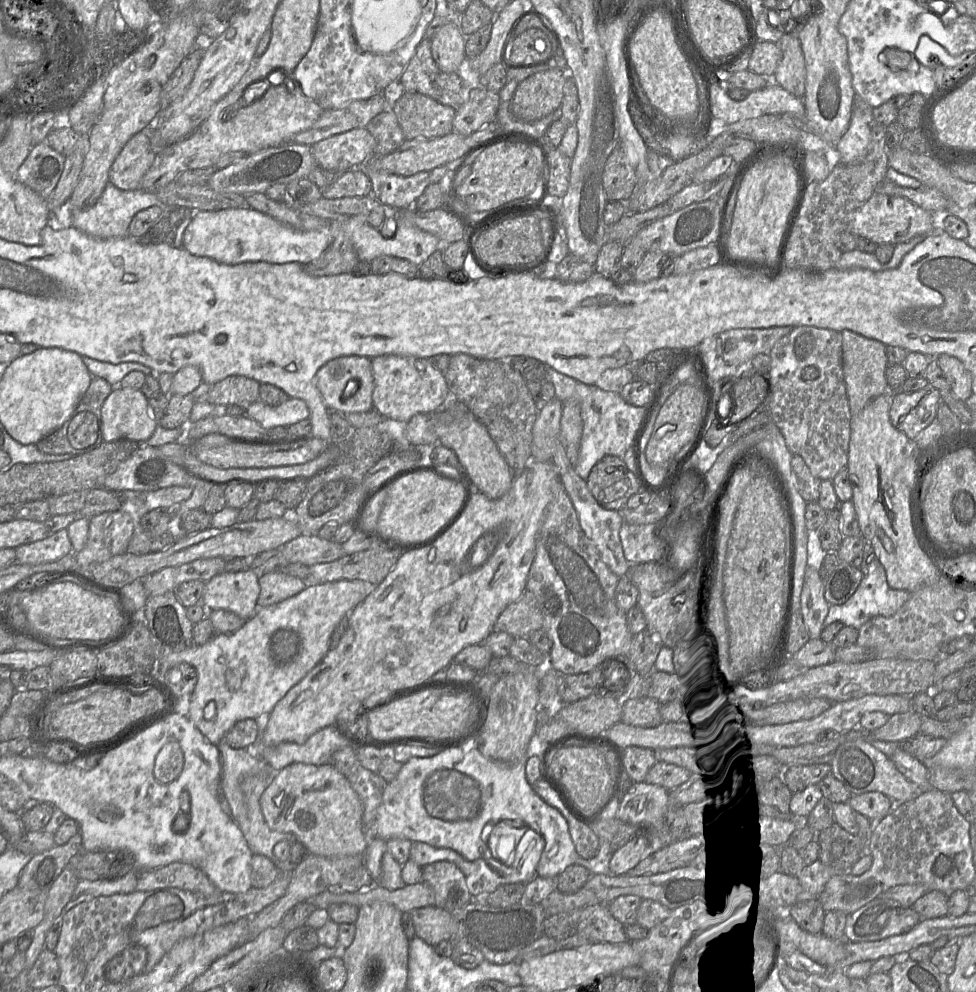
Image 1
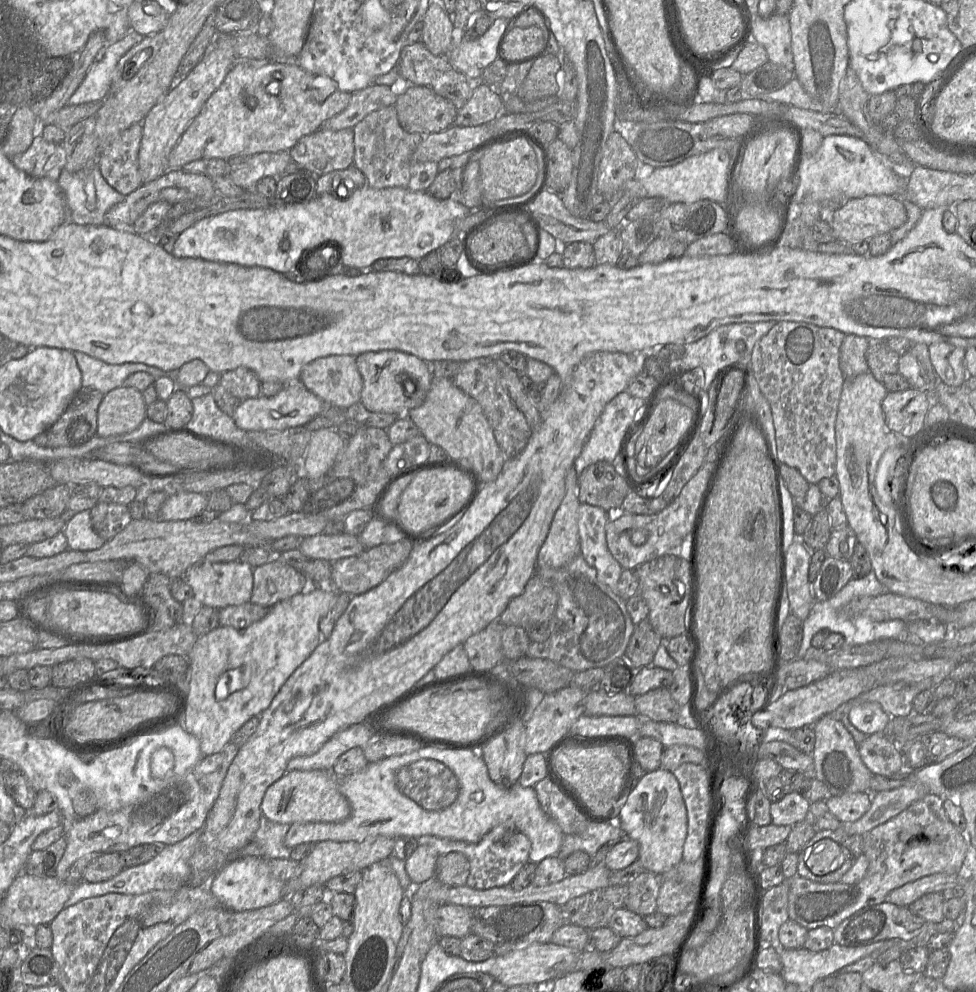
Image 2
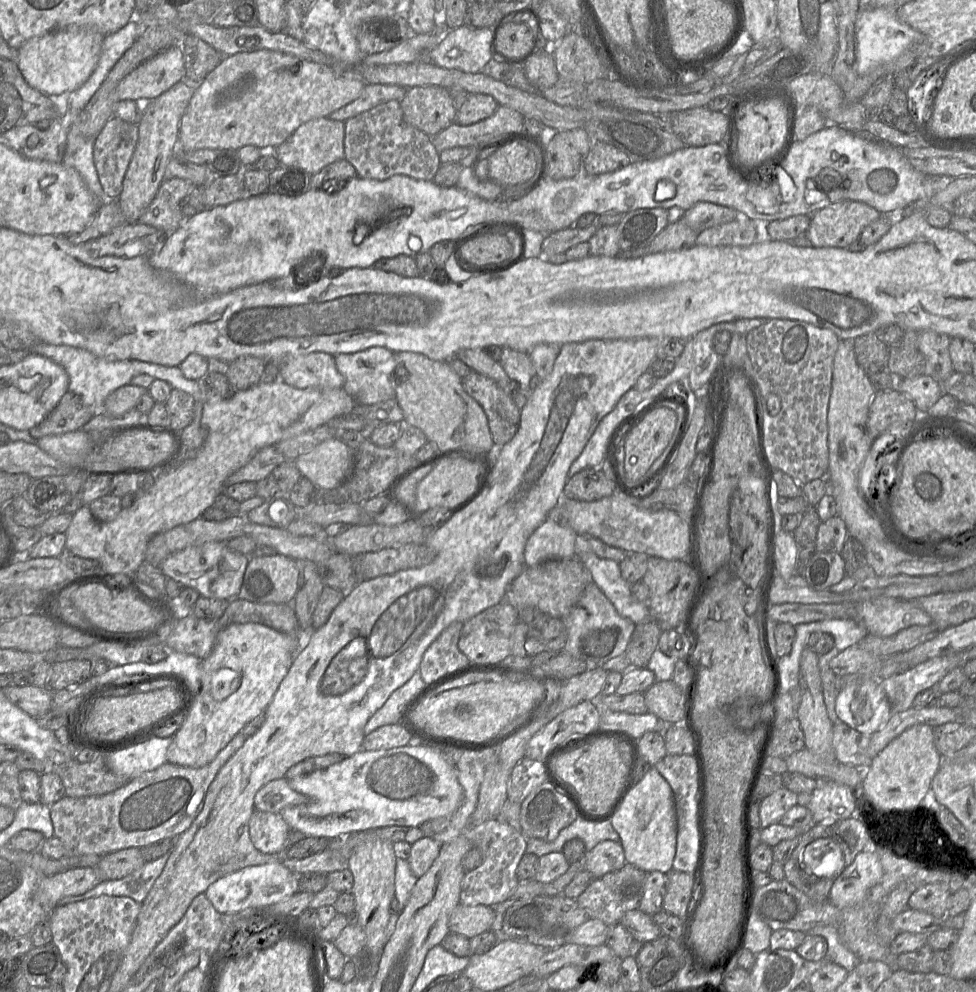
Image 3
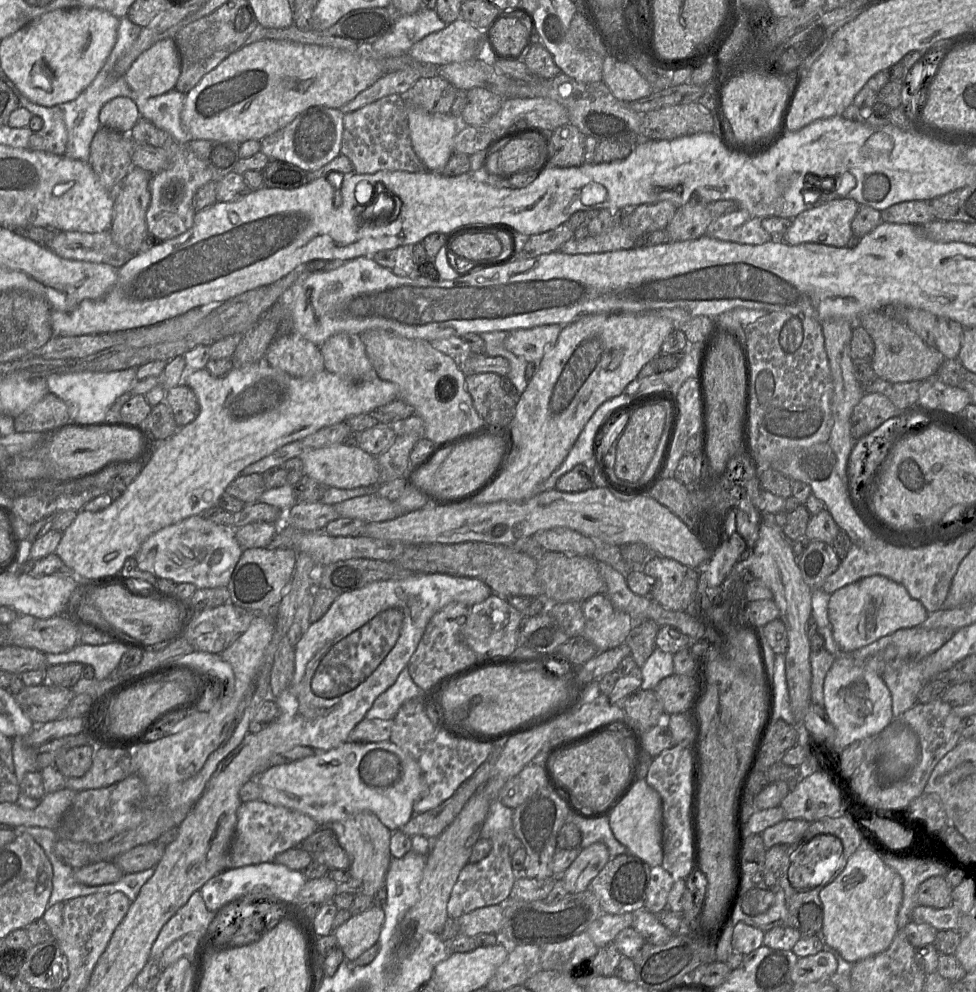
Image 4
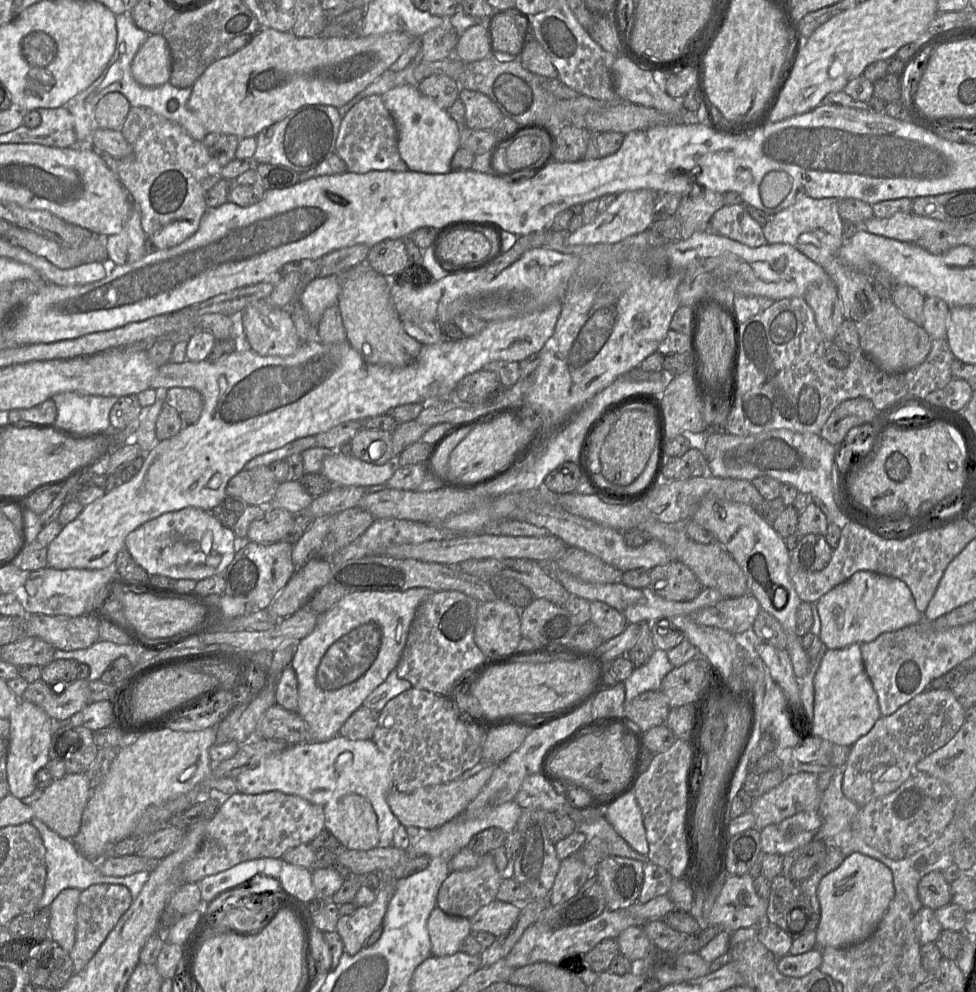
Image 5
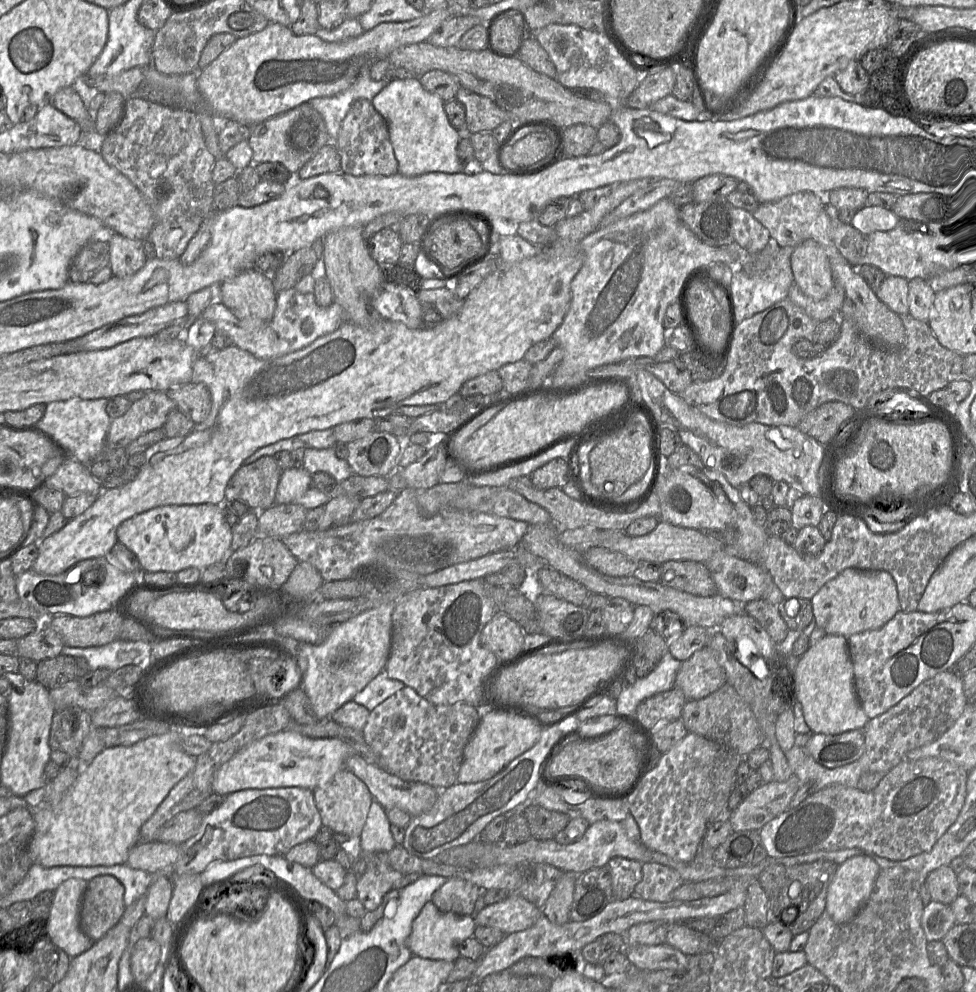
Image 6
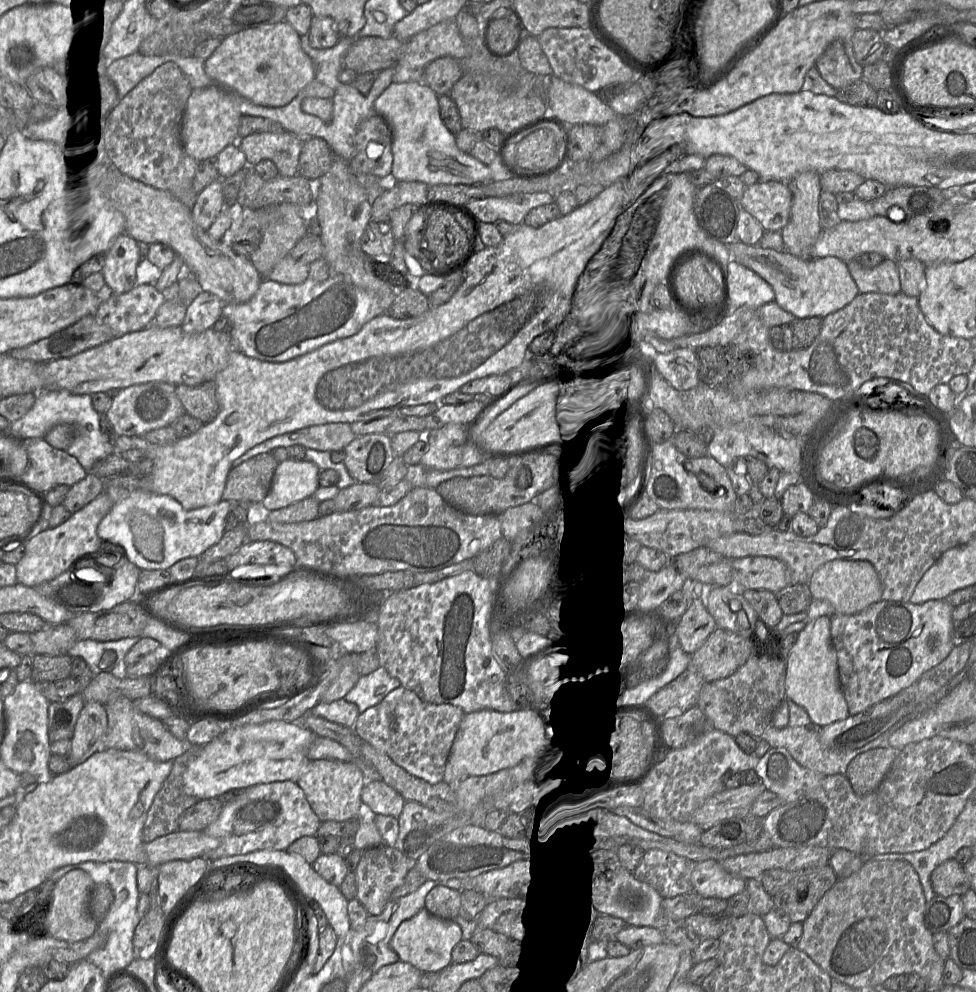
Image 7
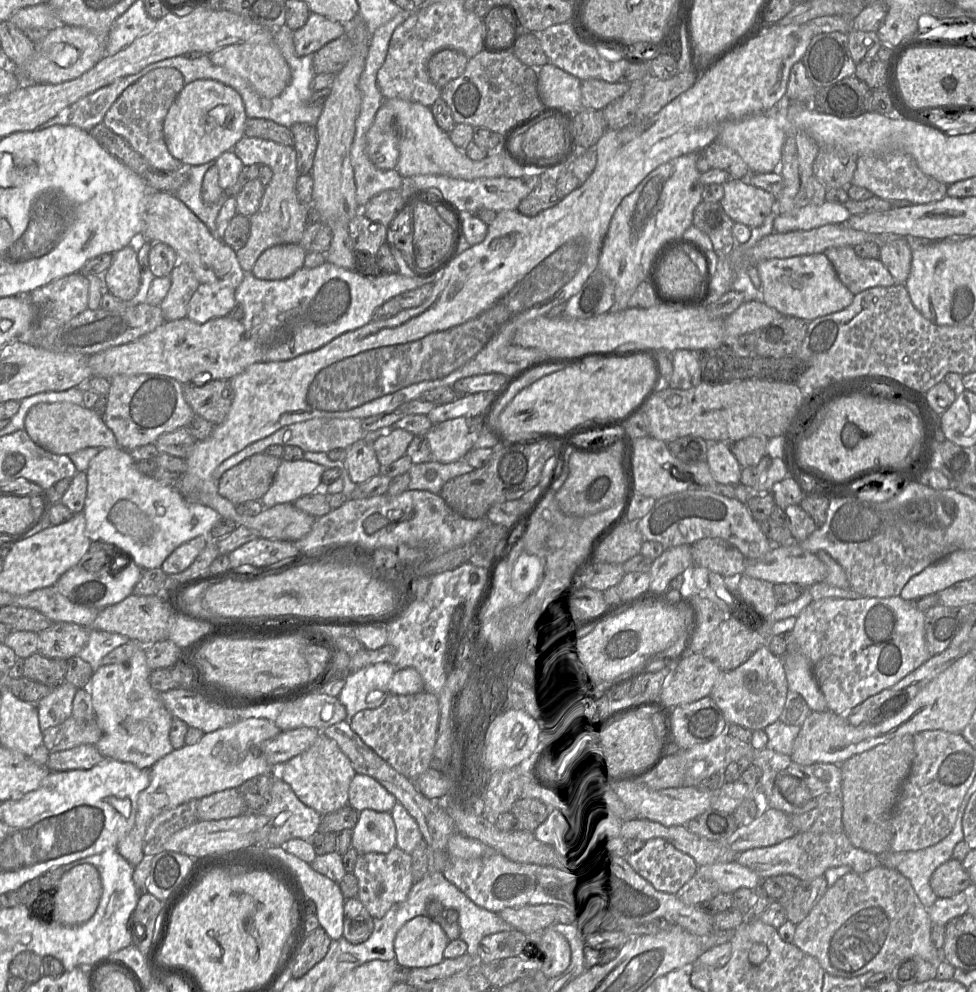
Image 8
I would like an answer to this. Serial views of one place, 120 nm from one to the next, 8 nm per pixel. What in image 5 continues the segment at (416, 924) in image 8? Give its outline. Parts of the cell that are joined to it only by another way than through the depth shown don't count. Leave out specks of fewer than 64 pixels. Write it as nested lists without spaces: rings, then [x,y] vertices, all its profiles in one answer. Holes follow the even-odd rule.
[[[434,907],[427,920],[427,930],[431,942],[431,955],[444,957],[459,951],[462,941],[469,936],[469,919],[450,916],[439,907]]]

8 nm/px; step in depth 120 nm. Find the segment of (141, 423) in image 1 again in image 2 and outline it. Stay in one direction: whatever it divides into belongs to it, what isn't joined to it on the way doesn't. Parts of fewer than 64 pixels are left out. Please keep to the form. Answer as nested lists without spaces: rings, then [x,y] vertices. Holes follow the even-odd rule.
[[[122,385],[104,395],[97,413],[97,436],[107,438],[130,433],[146,418],[142,393]]]

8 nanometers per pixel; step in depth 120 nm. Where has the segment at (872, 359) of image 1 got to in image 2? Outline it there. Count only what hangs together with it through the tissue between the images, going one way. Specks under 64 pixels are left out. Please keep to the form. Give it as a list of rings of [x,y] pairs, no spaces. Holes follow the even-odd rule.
[[[846,334],[840,348],[840,368],[845,379],[869,372],[866,361],[869,345],[870,340],[866,337]]]

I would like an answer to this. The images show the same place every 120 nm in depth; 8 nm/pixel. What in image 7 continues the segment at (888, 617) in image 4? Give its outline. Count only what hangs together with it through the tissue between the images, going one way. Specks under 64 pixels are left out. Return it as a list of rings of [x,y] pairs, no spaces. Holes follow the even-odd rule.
[[[833,560],[823,564],[813,574],[808,583],[813,599],[826,600],[834,608],[835,613],[842,615],[854,615],[867,607],[882,600],[883,585],[873,565],[864,560]]]

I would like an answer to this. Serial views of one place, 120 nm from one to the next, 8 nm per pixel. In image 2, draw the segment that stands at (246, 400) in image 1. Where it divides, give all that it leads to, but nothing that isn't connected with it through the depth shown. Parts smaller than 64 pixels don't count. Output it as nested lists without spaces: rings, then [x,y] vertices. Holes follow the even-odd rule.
[[[246,367],[226,371],[219,380],[219,385],[241,401],[260,396],[261,383],[256,373]]]

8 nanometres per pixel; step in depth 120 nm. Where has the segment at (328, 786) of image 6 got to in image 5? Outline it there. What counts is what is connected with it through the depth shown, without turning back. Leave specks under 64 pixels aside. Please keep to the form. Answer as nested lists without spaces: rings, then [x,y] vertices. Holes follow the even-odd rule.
[[[347,794],[323,806],[324,827],[330,831],[345,850],[370,850],[379,847],[376,813],[368,799],[359,794]]]

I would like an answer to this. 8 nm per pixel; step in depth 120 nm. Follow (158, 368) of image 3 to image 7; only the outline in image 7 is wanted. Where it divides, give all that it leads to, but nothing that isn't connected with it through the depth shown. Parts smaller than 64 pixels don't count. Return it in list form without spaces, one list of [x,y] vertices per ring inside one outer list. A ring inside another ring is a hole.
[[[64,389],[39,393],[32,408],[23,417],[10,423],[7,430],[9,437],[23,441],[43,438],[53,426],[62,423],[75,427],[76,437],[66,452],[74,456],[87,472],[100,460],[118,452],[110,440],[110,433],[105,431],[103,415],[93,407],[91,394],[73,394]]]

